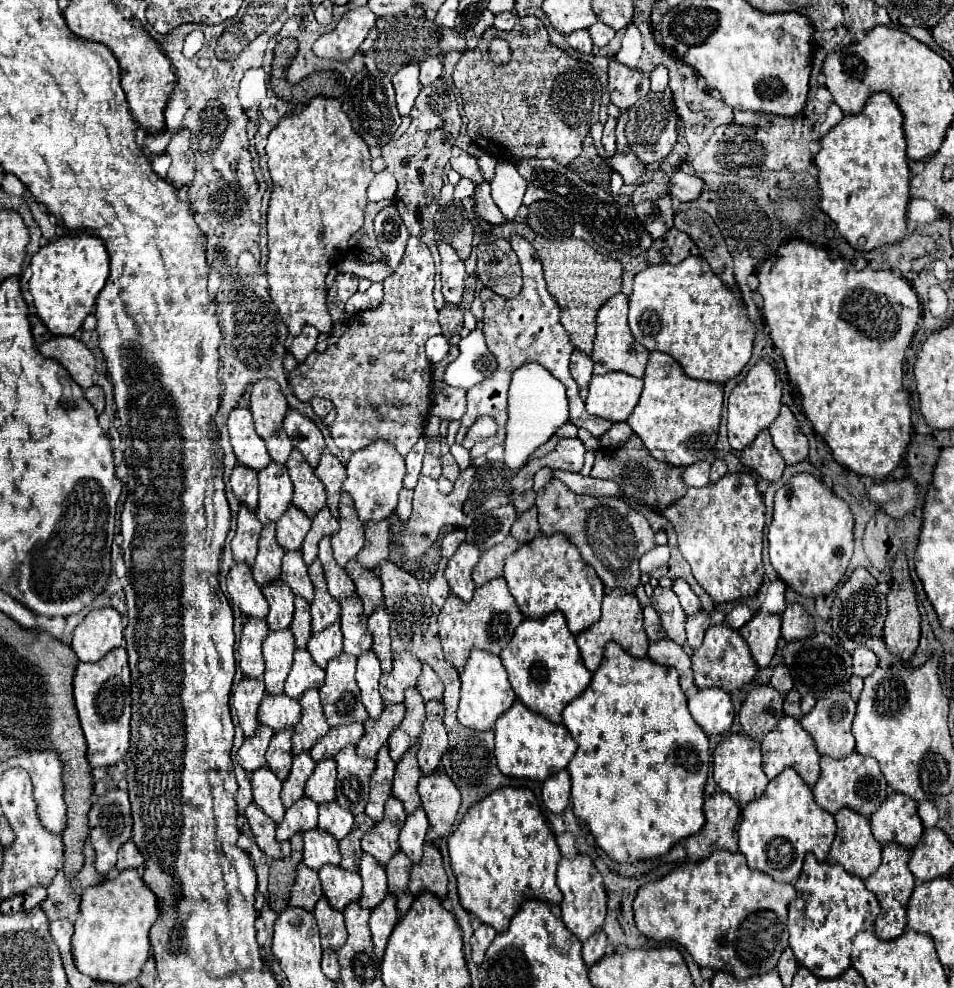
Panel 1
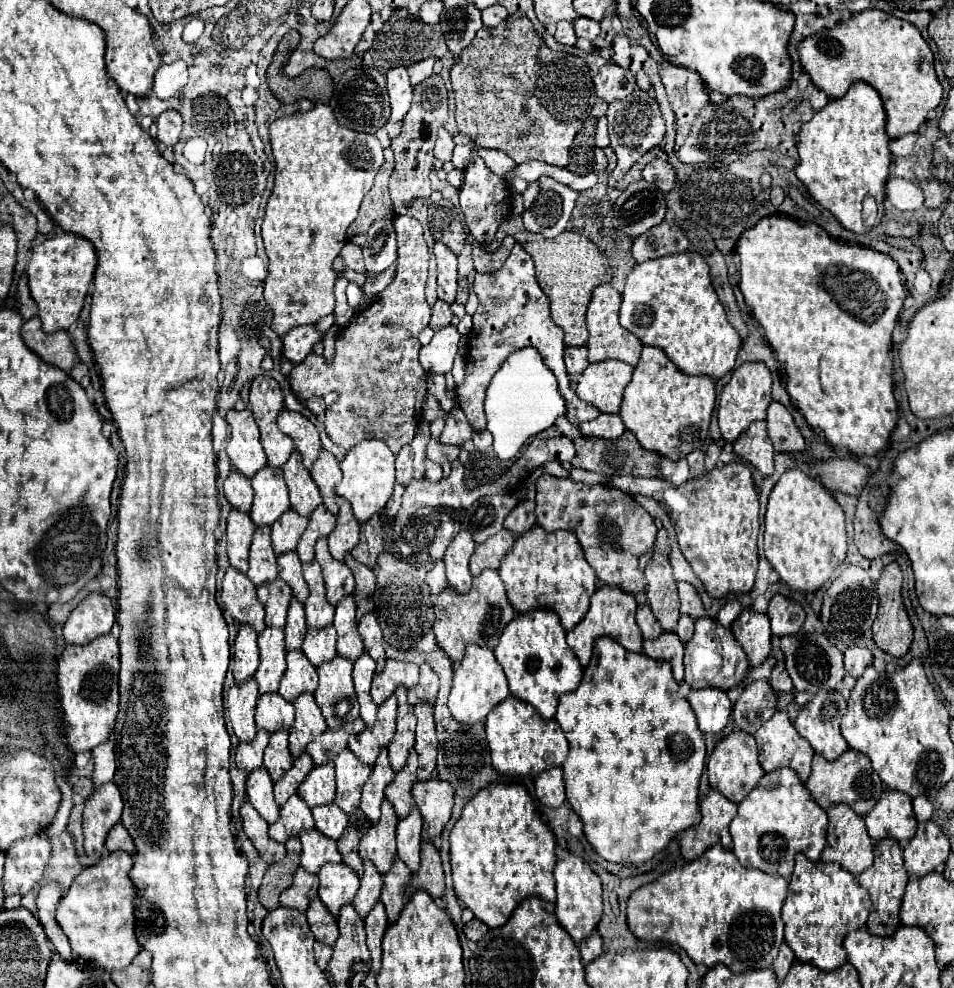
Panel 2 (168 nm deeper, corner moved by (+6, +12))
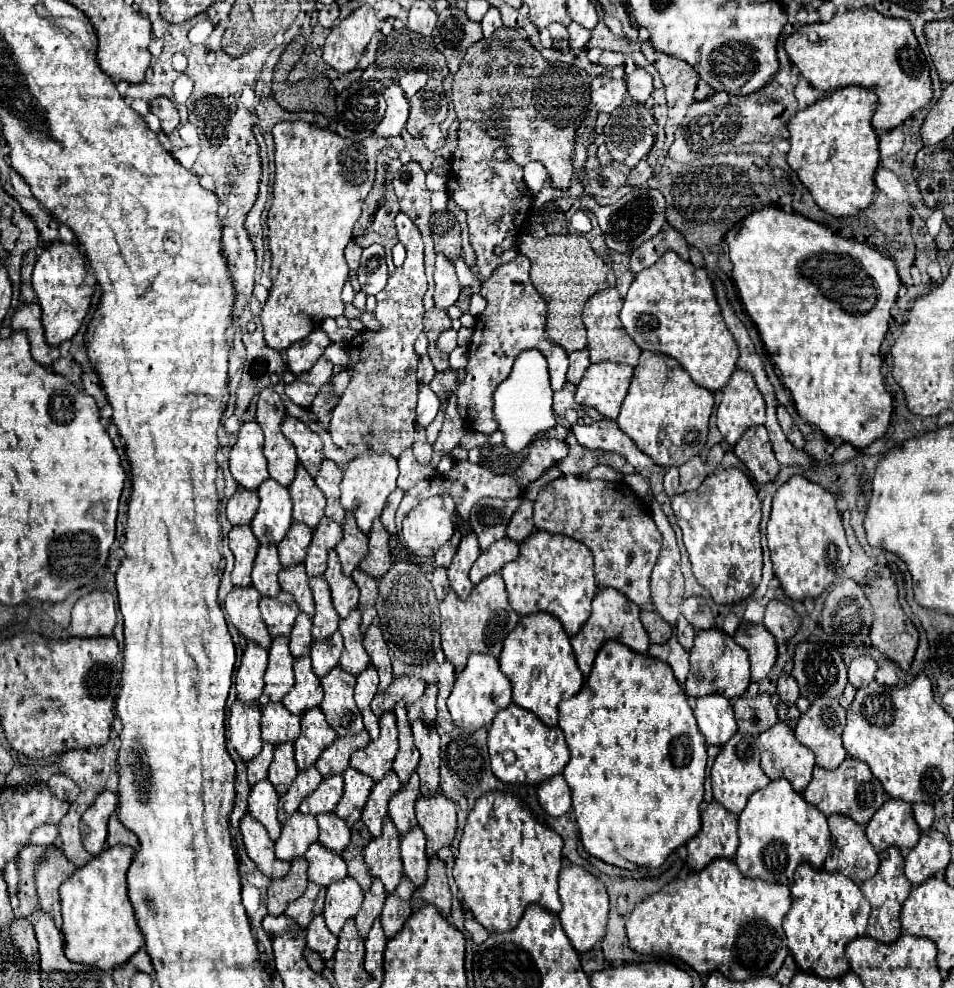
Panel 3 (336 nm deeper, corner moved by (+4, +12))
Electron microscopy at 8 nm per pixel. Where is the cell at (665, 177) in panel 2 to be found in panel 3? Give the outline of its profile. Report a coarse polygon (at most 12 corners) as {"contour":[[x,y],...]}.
{"contour":[[643,159],[631,169],[627,185],[643,185],[653,177],[653,169]]}

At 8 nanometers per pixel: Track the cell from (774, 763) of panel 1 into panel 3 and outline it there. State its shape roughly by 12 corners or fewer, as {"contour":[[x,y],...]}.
{"contour":[[785,723],[757,737],[761,769],[797,793],[811,781],[815,755]]}

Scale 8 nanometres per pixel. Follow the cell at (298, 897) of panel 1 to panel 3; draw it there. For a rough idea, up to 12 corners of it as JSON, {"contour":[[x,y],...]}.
{"contour":[[309,883],[285,915],[307,929],[323,913],[325,889]]}

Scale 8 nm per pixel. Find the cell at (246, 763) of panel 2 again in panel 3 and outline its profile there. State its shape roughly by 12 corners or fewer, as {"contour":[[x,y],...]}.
{"contour":[[273,745],[263,751],[247,763],[249,783],[267,779],[273,759]]}

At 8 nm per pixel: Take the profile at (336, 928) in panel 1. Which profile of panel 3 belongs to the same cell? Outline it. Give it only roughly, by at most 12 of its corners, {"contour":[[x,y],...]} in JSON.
{"contour":[[323,915],[307,929],[307,947],[329,963],[337,937],[327,929]]}

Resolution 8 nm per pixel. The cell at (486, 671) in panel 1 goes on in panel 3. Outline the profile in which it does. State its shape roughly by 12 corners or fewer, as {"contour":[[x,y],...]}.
{"contour":[[473,653],[447,707],[467,733],[511,703],[497,659]]}

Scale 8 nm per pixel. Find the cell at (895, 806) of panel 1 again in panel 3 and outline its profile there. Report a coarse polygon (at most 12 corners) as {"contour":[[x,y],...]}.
{"contour":[[883,803],[865,829],[877,853],[911,849],[921,829],[911,803]]}

